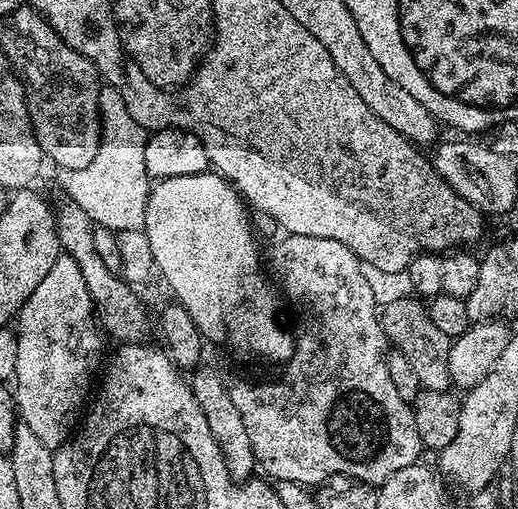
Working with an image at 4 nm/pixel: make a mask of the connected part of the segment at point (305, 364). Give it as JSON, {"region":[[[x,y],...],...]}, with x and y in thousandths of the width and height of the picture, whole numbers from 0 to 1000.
{"region":[[[550,460],[544,466],[544,472],[521,491],[519,503],[515,495],[515,519],[517,525],[519,519],[527,525],[537,554],[550,564],[550,582],[558,587],[560,601],[573,611],[573,629],[581,635],[575,644],[569,644],[566,699],[548,709],[550,733],[544,735],[542,747],[519,747],[514,754],[486,754],[481,747],[465,747],[459,754],[444,752],[440,766],[446,774],[446,790],[454,790],[454,806],[461,806],[461,813],[469,813],[469,837],[477,837],[477,853],[485,861],[485,884],[496,902],[496,919],[512,925],[510,933],[521,945],[552,943],[591,955],[618,955],[637,935],[670,933],[681,941],[699,943],[701,949],[734,955],[747,939],[755,939],[755,931],[763,931],[763,923],[778,923],[778,916],[807,910],[815,902],[817,874],[809,861],[809,845],[801,845],[801,821],[793,796],[778,790],[778,782],[770,782],[770,774],[755,750],[747,670],[743,652],[736,646],[732,601],[716,578],[716,566],[708,562],[707,528],[701,525],[697,509],[678,491],[670,491],[670,483],[662,483],[662,475],[606,464]]]}

